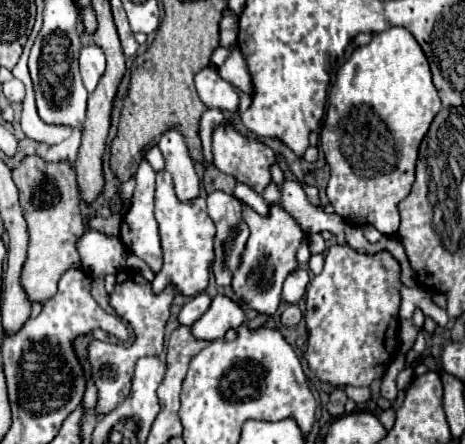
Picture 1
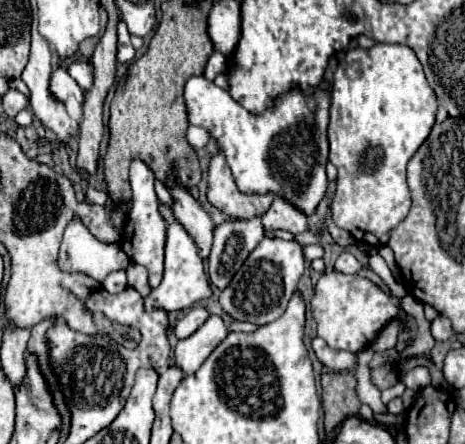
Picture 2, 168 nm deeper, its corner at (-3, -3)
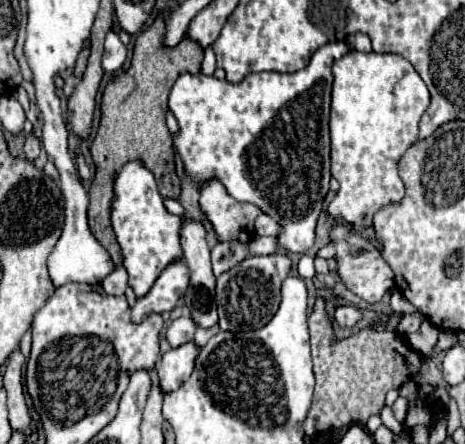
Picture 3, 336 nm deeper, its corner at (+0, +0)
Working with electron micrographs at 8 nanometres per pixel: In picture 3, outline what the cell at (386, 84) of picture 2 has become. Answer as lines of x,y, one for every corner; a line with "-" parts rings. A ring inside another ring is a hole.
352,50
332,64
334,88
332,88
332,112
329,131
332,138
332,176
340,182
340,190
332,200
328,212
336,220
344,220
362,230
372,224
372,218
380,206
388,202
400,202
404,198
404,184
398,176
396,162
416,142
418,122
428,108
430,94
414,66
398,54
364,54

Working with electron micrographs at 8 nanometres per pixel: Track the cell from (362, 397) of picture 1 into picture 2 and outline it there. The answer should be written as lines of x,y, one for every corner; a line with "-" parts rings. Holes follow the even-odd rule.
367,347
357,357
359,357
359,367
355,371
355,377
357,377
357,397
359,397
359,401
369,405
373,409
373,413
387,411
387,407
381,401
381,389
371,381
371,369
367,365
369,359
373,357
373,349

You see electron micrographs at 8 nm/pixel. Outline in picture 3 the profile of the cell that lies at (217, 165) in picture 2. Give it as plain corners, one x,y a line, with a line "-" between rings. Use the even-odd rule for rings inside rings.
208,182
200,192
200,210
214,226
218,242
238,240
250,242
254,238
254,220
260,214
256,206
236,202
220,182

